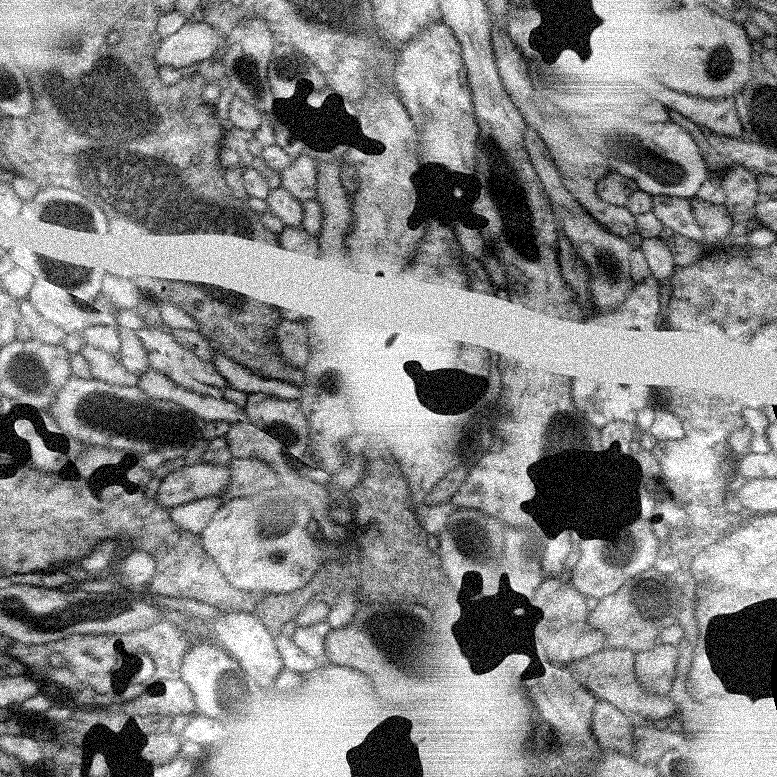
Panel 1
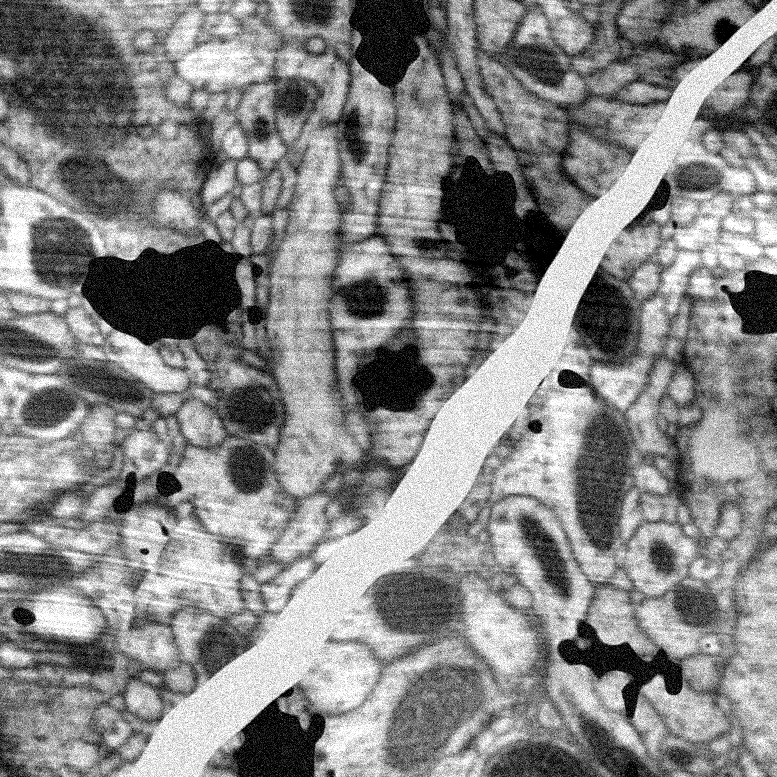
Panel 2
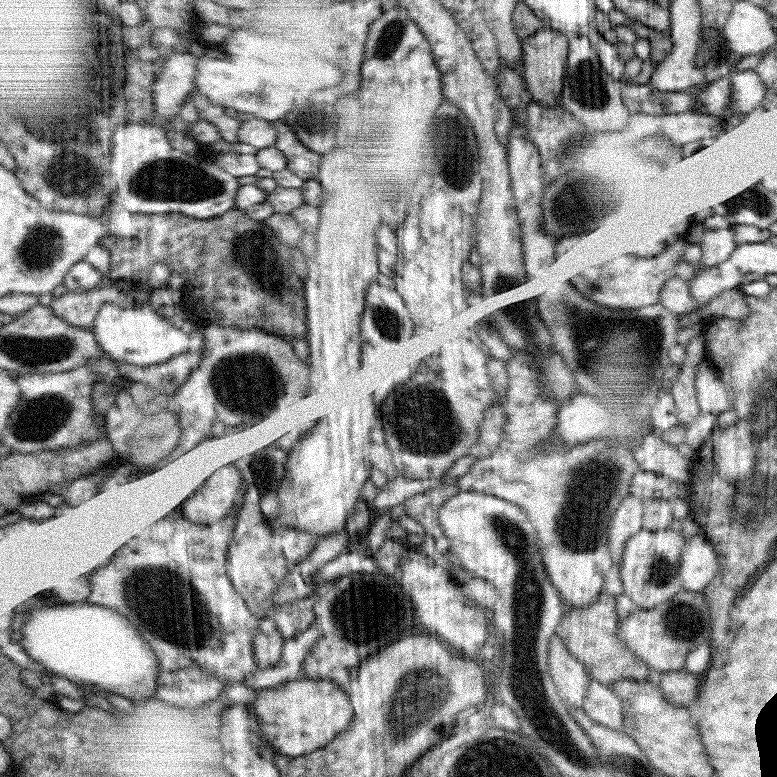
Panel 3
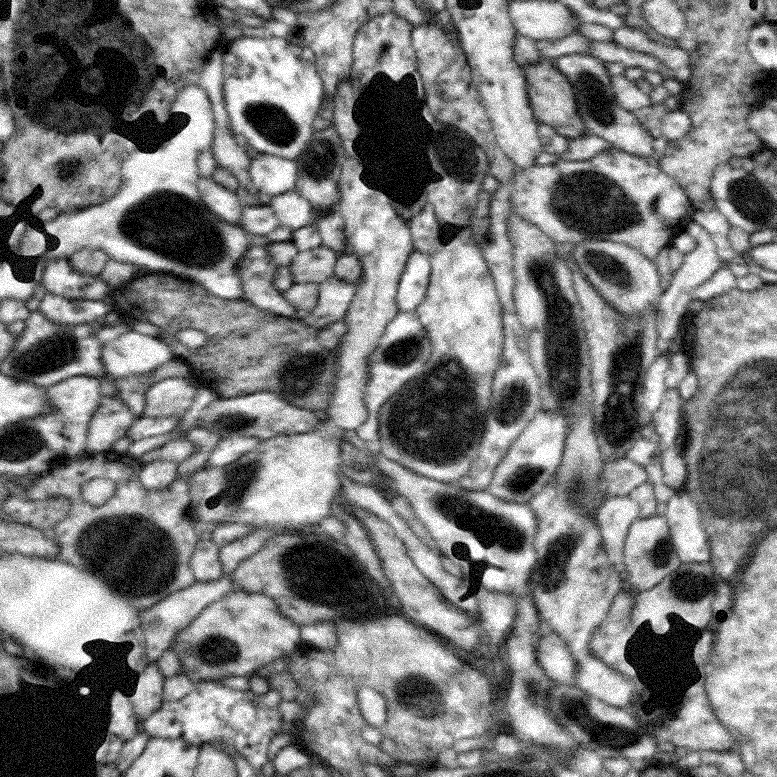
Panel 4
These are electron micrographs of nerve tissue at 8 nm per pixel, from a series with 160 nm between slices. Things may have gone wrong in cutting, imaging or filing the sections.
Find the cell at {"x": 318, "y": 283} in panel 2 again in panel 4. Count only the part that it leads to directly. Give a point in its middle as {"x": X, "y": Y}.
{"x": 278, "y": 483}

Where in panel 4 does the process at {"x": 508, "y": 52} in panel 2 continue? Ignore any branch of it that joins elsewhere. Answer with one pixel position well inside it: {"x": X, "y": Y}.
{"x": 618, "y": 126}

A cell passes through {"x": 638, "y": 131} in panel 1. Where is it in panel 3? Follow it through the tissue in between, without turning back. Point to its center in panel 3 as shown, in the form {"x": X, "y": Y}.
{"x": 744, "y": 203}

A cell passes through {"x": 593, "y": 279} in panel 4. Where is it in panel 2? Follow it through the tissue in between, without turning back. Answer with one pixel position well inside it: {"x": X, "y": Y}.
{"x": 535, "y": 126}

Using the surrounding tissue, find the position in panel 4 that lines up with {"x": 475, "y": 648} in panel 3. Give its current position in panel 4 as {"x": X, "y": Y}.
{"x": 479, "y": 670}

